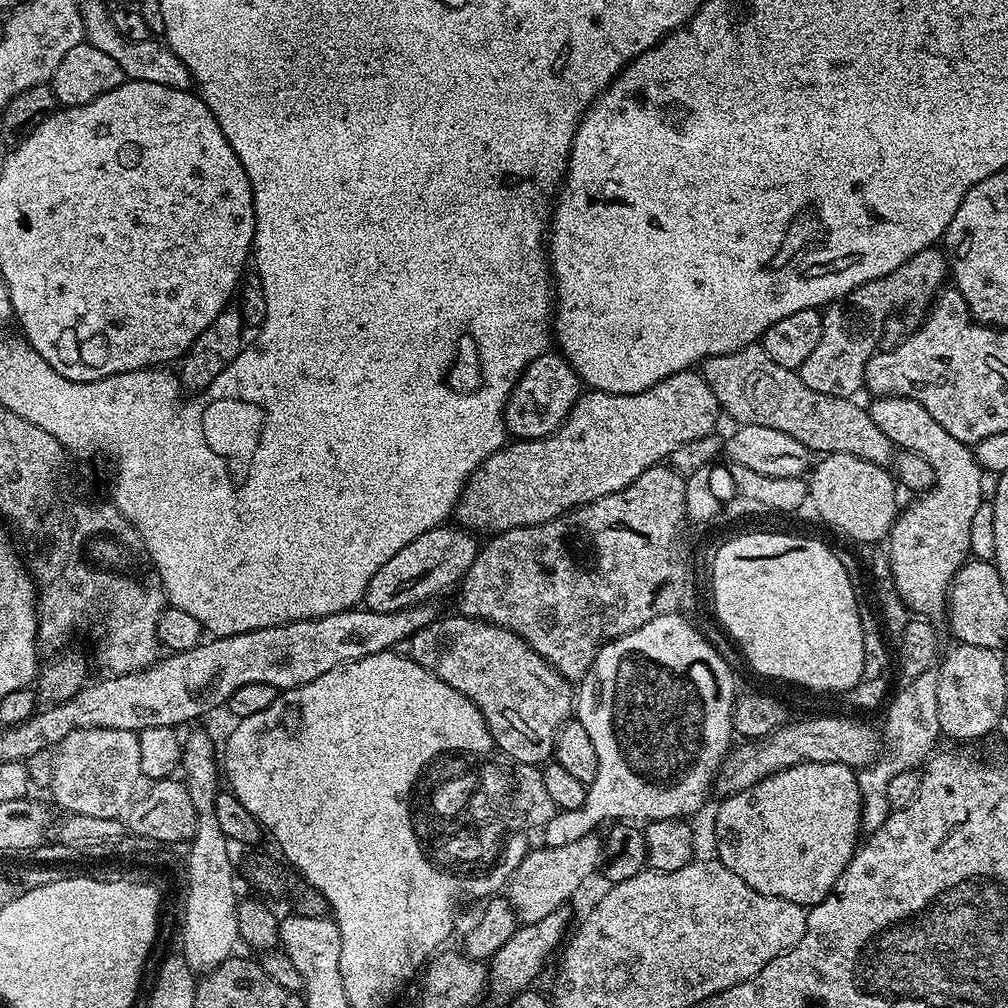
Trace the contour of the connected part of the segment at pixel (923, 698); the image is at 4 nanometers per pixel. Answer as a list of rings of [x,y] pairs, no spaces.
[[[929,670],[911,677],[908,685],[897,694],[888,708],[888,721],[882,727],[882,736],[886,741],[886,750],[870,764],[856,772],[858,790],[862,798],[860,807],[860,826],[865,833],[871,834],[886,822],[892,813],[890,806],[890,781],[898,774],[919,769],[937,751],[936,739],[942,733],[938,722],[938,686],[936,672]]]

